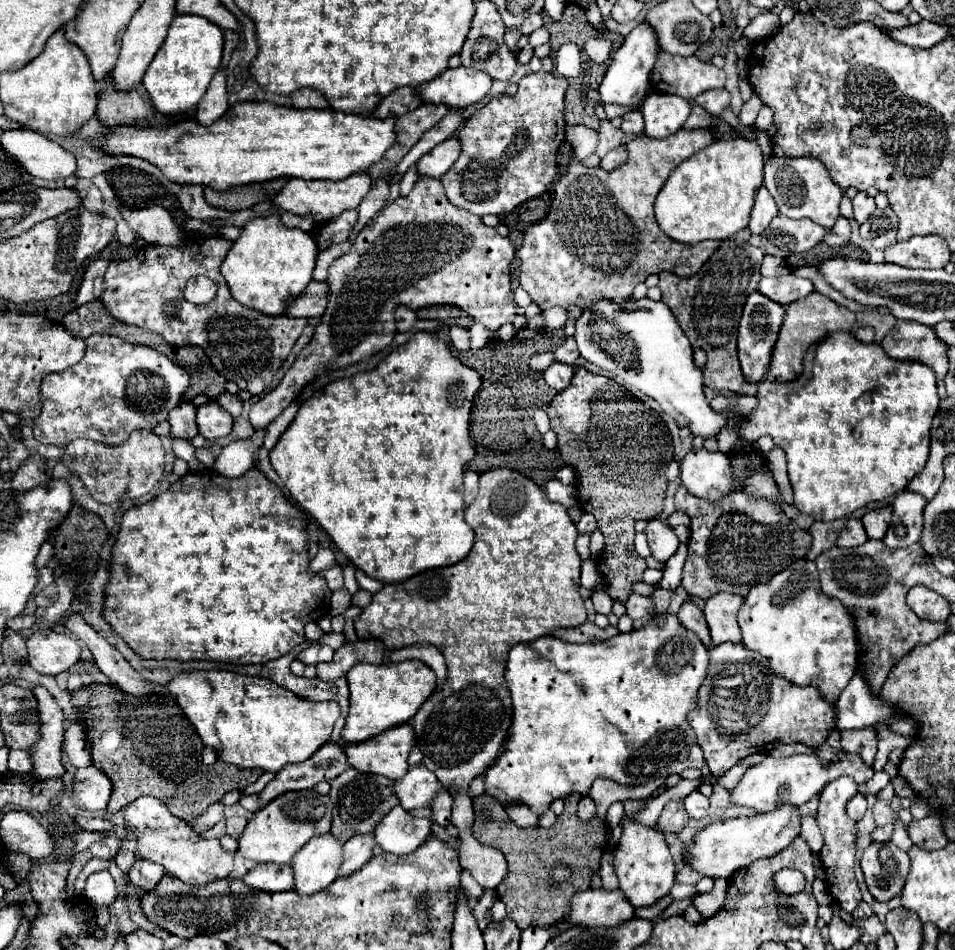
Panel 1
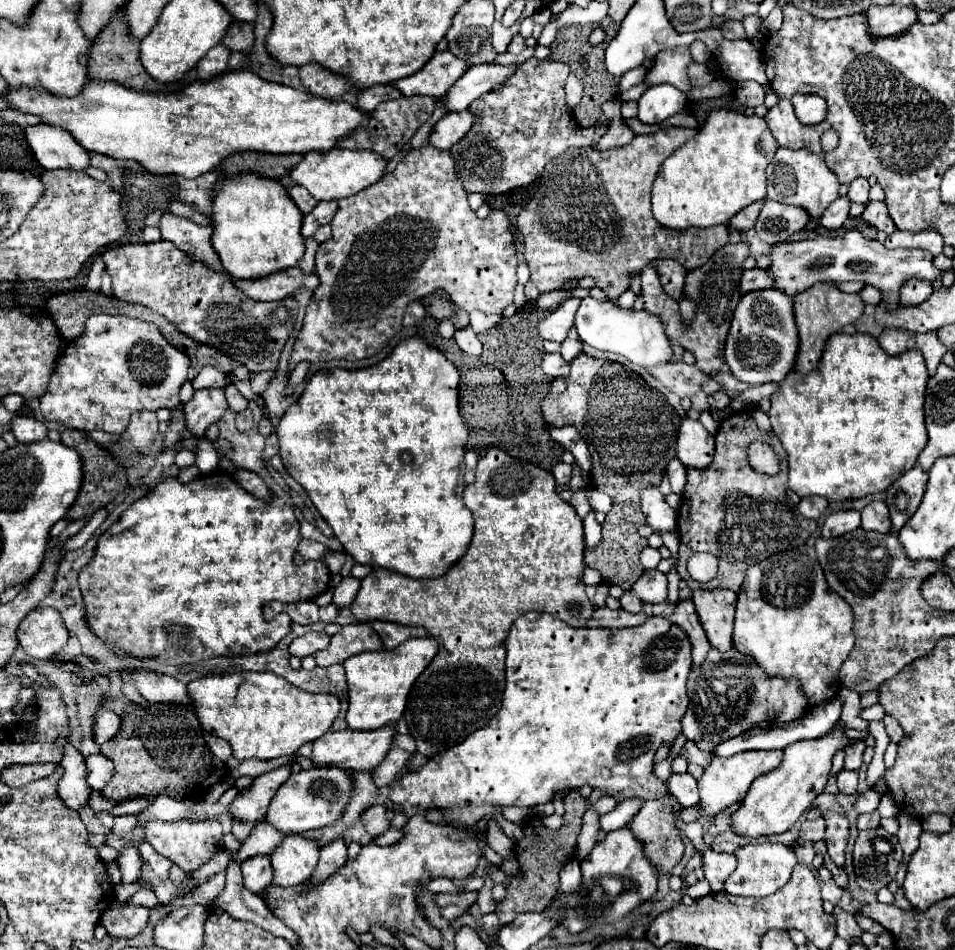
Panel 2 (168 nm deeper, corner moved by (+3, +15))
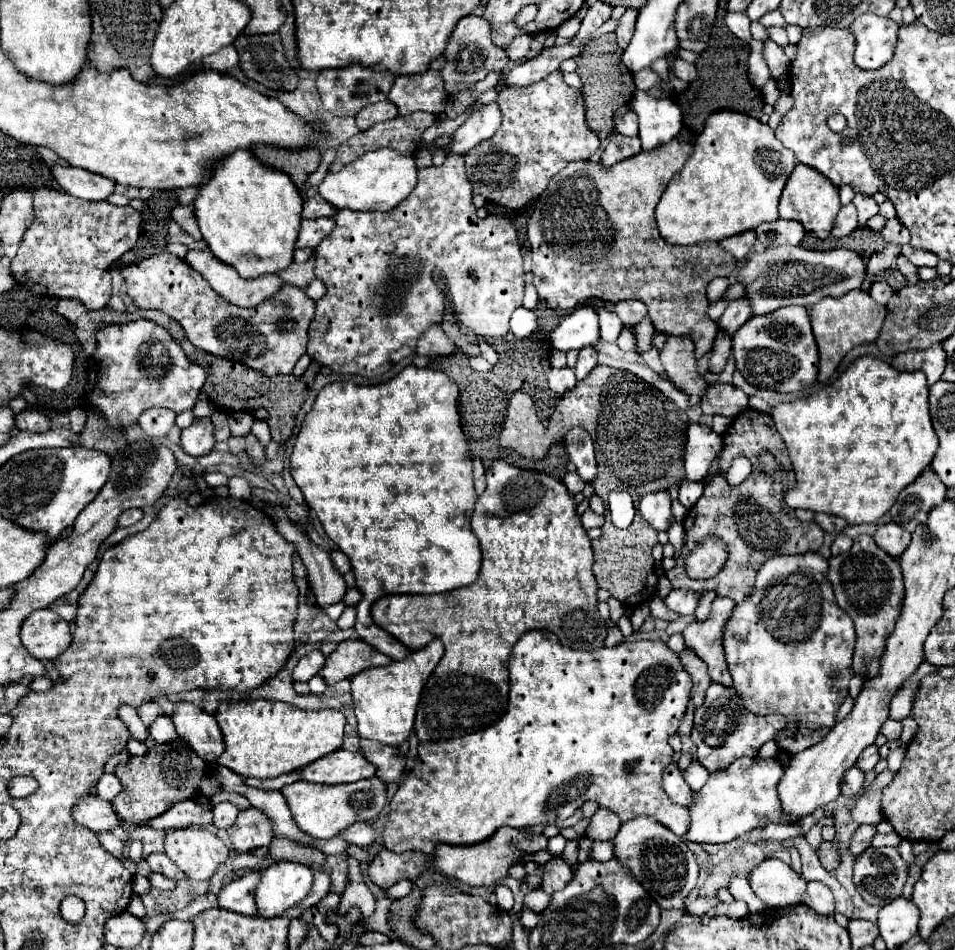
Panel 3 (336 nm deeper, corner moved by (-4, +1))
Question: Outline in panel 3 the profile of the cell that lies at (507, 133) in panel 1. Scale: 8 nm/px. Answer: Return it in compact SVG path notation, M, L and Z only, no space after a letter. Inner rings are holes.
M559 71L547 75L547 79L541 79L539 83L531 83L527 87L503 87L497 97L497 103L503 113L501 127L497 129L497 133L491 139L479 143L469 153L465 153L465 169L467 169L467 177L473 185L473 191L493 203L499 203L509 209L523 207L531 199L539 197L547 189L551 177L555 173L559 173L567 163L587 161L599 149L599 137L585 123L583 95L577 89L569 87L563 81Z

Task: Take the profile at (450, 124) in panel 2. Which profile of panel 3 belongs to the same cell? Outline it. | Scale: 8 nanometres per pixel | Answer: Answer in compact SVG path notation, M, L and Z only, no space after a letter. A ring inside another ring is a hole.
M489 103L473 111L473 115L455 131L451 141L451 153L465 155L477 143L491 139L491 135L495 135L495 131L499 129L499 123L501 123L501 111L497 103Z

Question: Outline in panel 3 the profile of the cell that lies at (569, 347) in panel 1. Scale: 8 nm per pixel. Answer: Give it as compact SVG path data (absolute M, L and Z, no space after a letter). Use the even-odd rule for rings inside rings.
M583 347L575 365L575 375L577 379L583 379L589 375L589 371L597 365L597 351L593 347Z

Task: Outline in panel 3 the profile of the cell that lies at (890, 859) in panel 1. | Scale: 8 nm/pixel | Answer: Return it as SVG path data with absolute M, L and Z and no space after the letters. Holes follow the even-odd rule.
M869 847L855 861L853 881L867 903L883 907L901 895L907 871L909 867L895 847Z

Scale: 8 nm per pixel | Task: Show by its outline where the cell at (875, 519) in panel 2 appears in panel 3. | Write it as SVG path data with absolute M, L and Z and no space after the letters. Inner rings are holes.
M885 523L885 525L879 525L877 527L877 531L875 531L875 535L873 535L873 539L875 539L875 543L885 551L885 553L889 553L891 557L899 557L903 551L905 551L905 547L909 545L909 541L911 541L911 533L909 531L903 531L903 527L899 527L897 523Z

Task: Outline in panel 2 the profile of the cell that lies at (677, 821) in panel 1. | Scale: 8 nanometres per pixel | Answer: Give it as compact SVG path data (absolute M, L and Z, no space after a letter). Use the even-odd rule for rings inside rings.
M672 795L660 797L660 801L646 801L642 809L638 811L638 815L632 819L632 823L628 825L634 831L636 839L644 843L648 859L658 867L660 873L672 873L672 867L680 861L684 853L684 845L680 839L680 829L676 827L676 813L674 813L672 803L674 803Z

